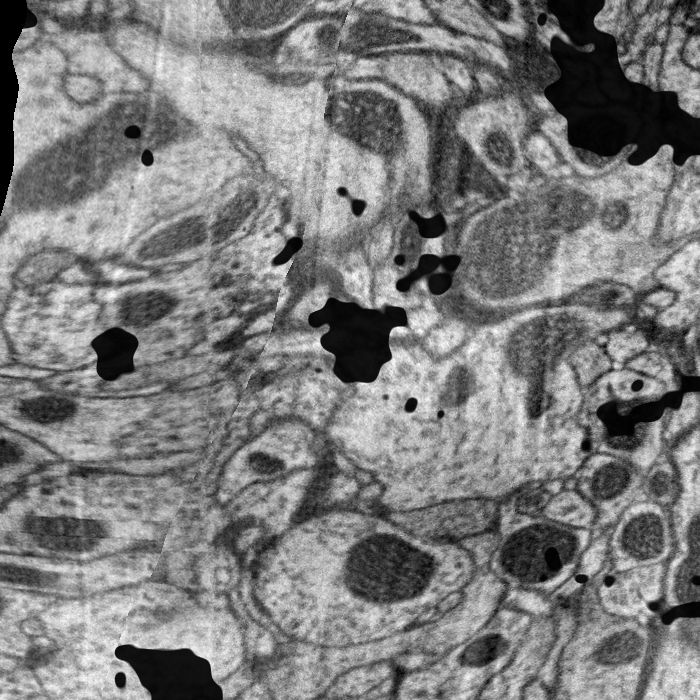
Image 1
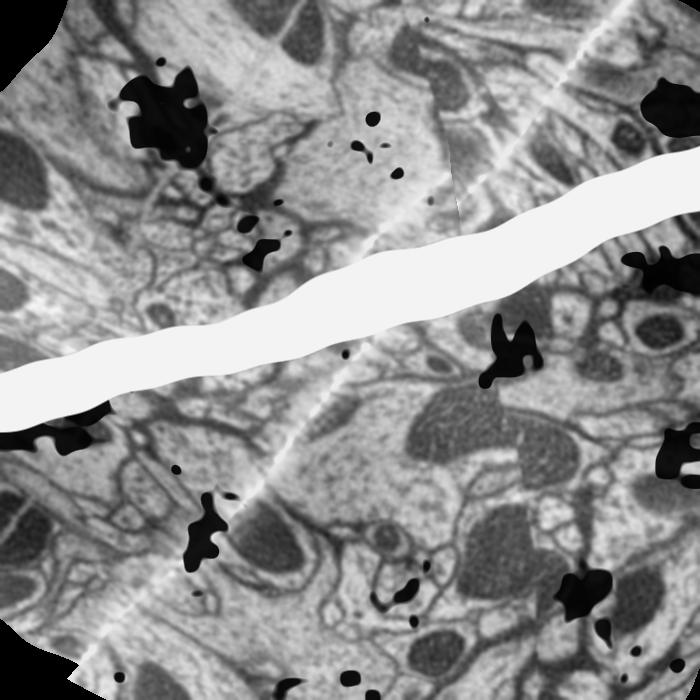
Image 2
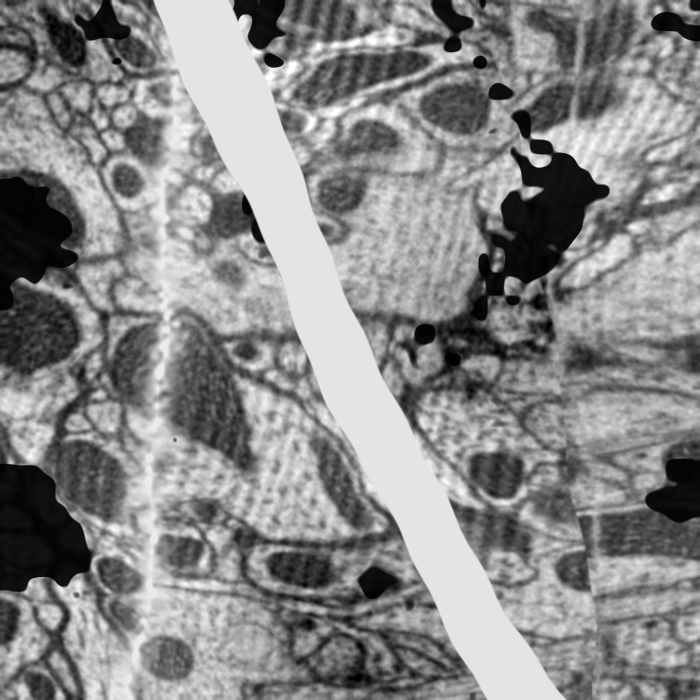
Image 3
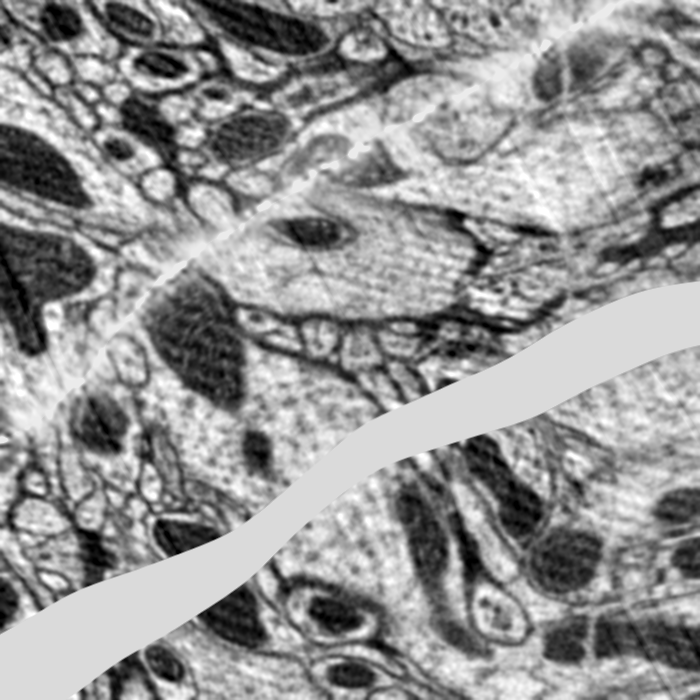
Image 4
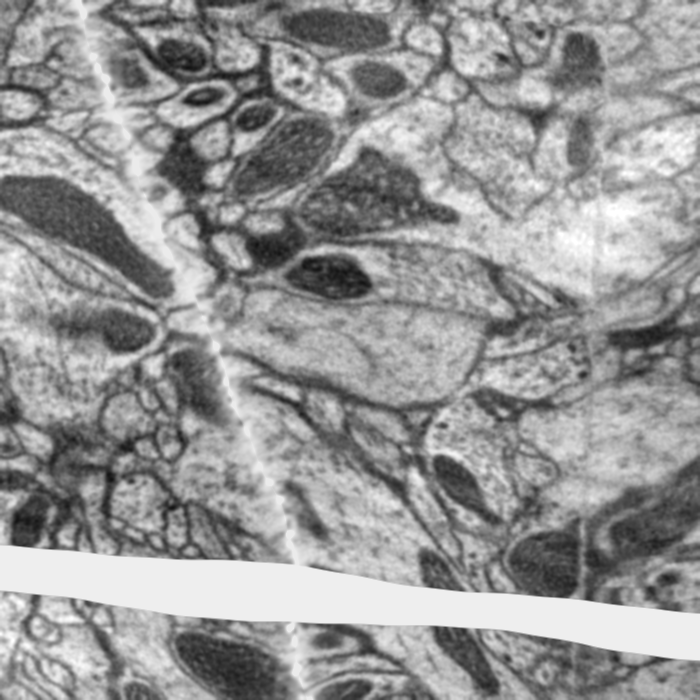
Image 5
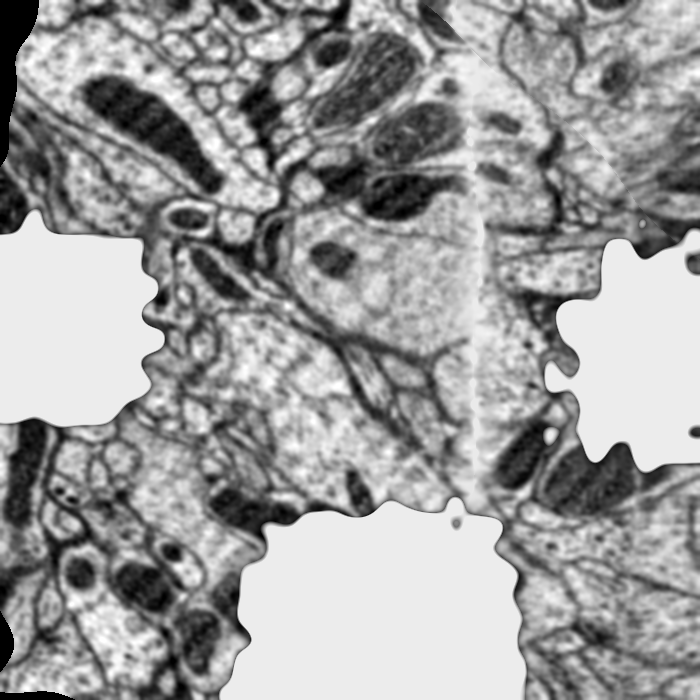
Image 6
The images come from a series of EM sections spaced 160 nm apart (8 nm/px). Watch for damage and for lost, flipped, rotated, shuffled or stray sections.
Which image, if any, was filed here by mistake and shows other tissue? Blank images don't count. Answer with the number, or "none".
none

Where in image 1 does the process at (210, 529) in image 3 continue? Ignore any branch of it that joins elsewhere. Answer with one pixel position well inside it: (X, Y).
(537, 554)

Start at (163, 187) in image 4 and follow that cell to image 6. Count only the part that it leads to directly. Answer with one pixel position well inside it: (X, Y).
(256, 156)

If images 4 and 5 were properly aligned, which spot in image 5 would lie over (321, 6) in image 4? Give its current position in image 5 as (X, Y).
(383, 1)

